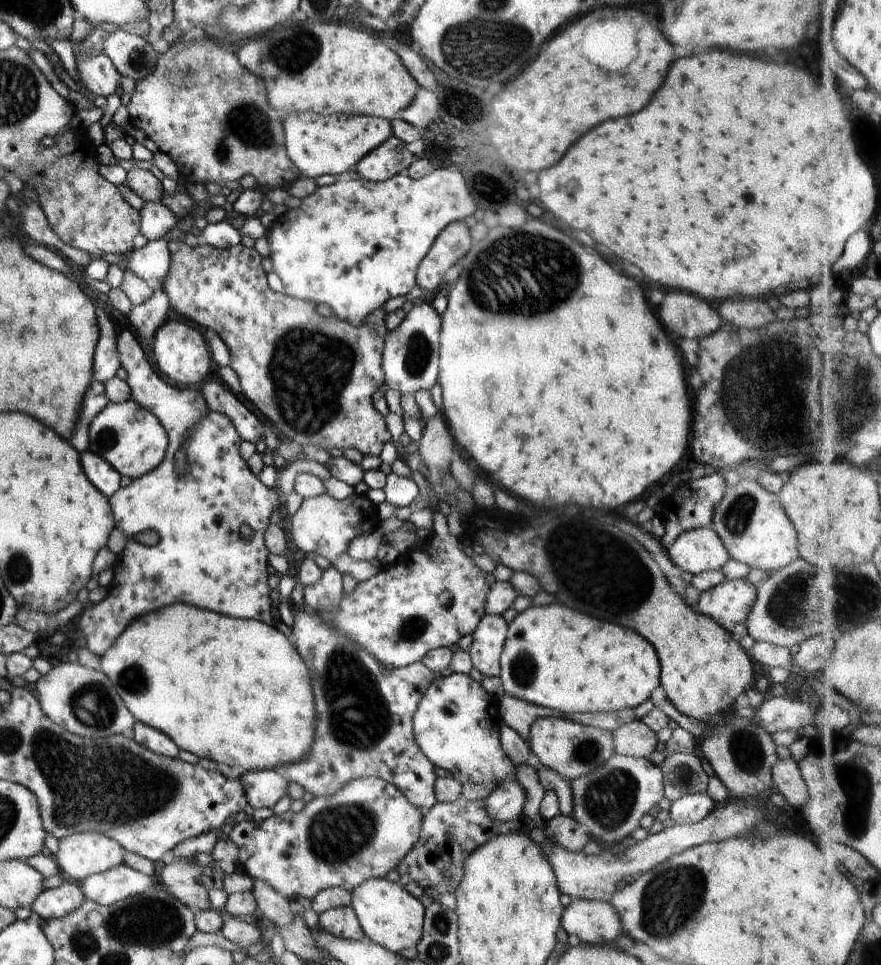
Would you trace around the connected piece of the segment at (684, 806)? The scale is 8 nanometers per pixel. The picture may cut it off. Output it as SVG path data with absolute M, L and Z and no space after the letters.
M694 793L683 796L671 802L669 823L689 825L700 822L717 805L707 793Z

